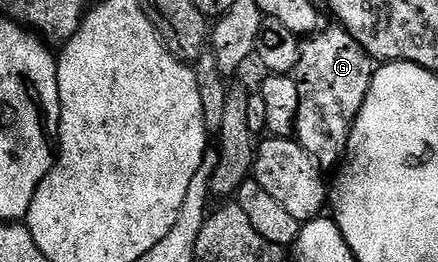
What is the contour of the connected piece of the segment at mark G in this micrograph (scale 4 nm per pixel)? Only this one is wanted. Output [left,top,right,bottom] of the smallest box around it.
[293,24,377,168]

